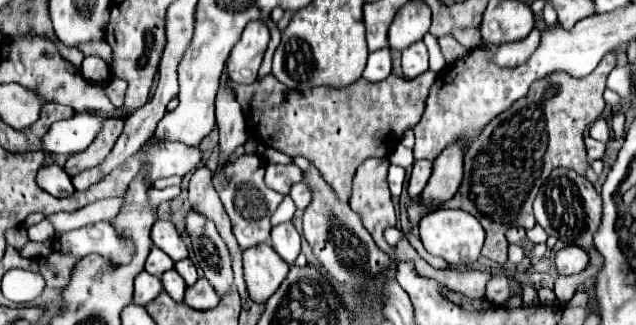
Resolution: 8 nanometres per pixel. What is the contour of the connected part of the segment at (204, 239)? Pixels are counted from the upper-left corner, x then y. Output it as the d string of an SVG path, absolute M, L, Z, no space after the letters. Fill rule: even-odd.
M190 211L186 215L186 229L192 239L198 265L204 269L204 277L220 297L228 295L234 287L234 273L228 247L222 241L218 229L210 219L196 215L196 211Z

